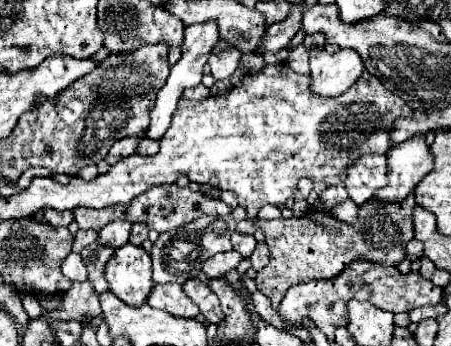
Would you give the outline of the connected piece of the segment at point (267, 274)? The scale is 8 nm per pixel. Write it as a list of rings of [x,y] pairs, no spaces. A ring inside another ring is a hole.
[[[410,194],[398,204],[378,204],[376,200],[368,200],[360,206],[360,216],[354,224],[344,224],[332,214],[318,210],[290,220],[259,219],[259,227],[266,236],[266,244],[270,246],[270,264],[254,278],[258,290],[268,296],[272,306],[278,310],[290,286],[310,280],[332,279],[350,264],[350,258],[364,258],[378,264],[396,266],[404,256],[408,256],[406,242],[414,238],[414,208],[416,202]]]

